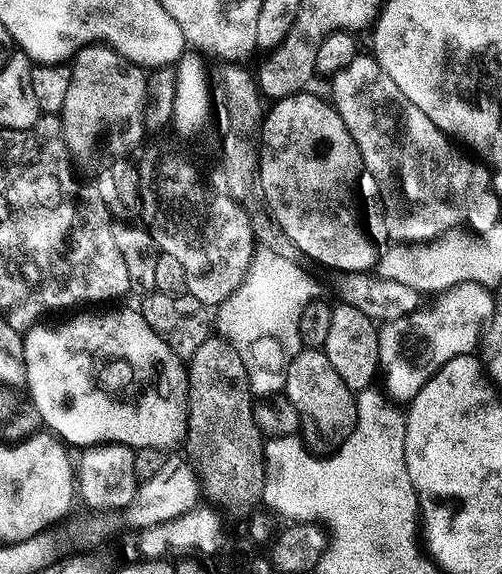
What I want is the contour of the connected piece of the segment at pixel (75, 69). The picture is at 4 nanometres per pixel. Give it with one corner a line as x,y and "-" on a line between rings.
88,45
74,54
70,65
68,95
64,99
60,116
66,146
71,158
79,166
102,167
115,159
125,158
129,149
137,147
138,140
144,134
142,108
146,105
146,79
147,74
142,66
126,61
114,49
107,49
105,45

